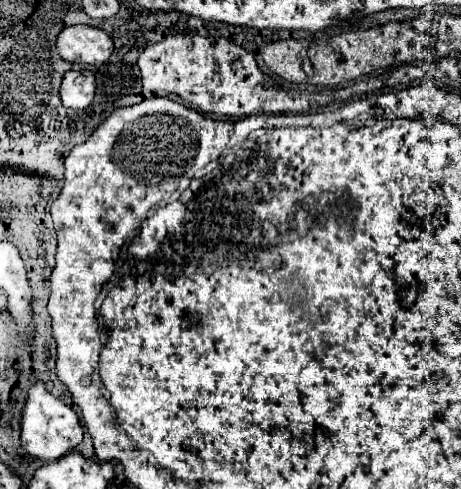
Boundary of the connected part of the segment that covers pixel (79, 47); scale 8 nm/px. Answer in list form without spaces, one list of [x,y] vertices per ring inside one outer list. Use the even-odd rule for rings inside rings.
[[[68,26],[62,28],[60,36],[56,38],[56,50],[64,60],[72,64],[100,66],[110,58],[114,44],[110,36],[100,28]]]

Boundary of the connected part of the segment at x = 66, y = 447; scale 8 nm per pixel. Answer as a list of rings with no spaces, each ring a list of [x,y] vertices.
[[[34,380],[28,394],[26,394],[20,430],[22,430],[22,434],[20,434],[22,450],[26,454],[30,454],[32,458],[38,458],[38,460],[44,460],[44,462],[54,462],[54,460],[66,456],[84,438],[84,430],[80,426],[80,420],[78,420],[76,412],[68,404],[64,404],[62,400],[52,396],[46,390],[42,380]]]

